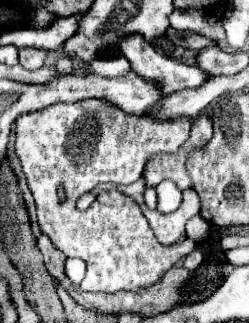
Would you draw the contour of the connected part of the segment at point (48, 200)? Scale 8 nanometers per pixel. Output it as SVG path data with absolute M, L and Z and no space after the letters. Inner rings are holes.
M80 100L74 104L52 104L48 108L22 114L16 120L16 154L22 166L22 172L28 180L28 188L36 200L38 226L40 232L46 234L54 248L58 248L64 256L78 256L86 262L86 276L80 282L84 292L118 292L118 290L136 290L148 284L154 284L160 274L170 270L182 258L186 258L194 250L194 240L186 238L178 244L170 244L170 248L160 248L154 238L150 226L140 210L140 206L118 190L100 192L88 210L76 210L76 200L98 186L100 182L110 184L132 184L142 176L144 164L148 156L154 154L174 154L190 136L190 120L176 118L172 122L156 122L144 116L132 116L124 110L116 108L106 100ZM58 188L64 190L64 200L58 196Z

